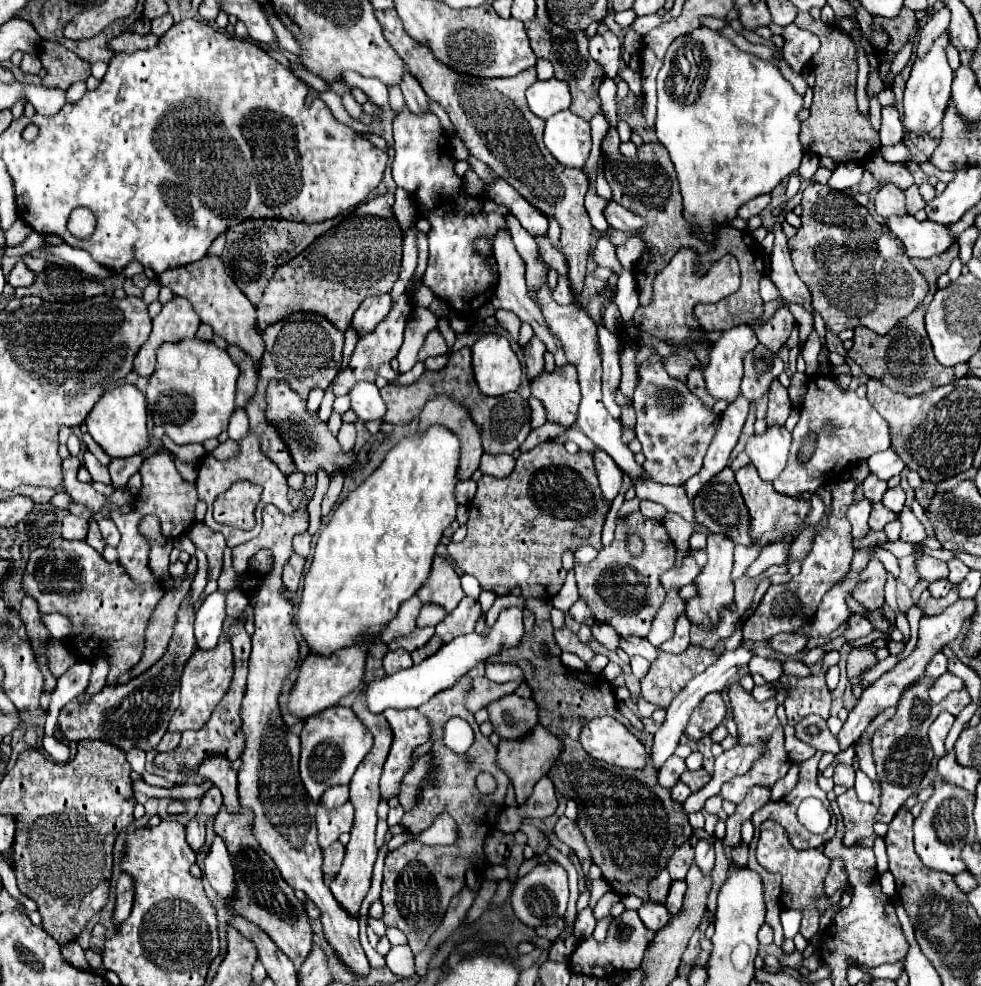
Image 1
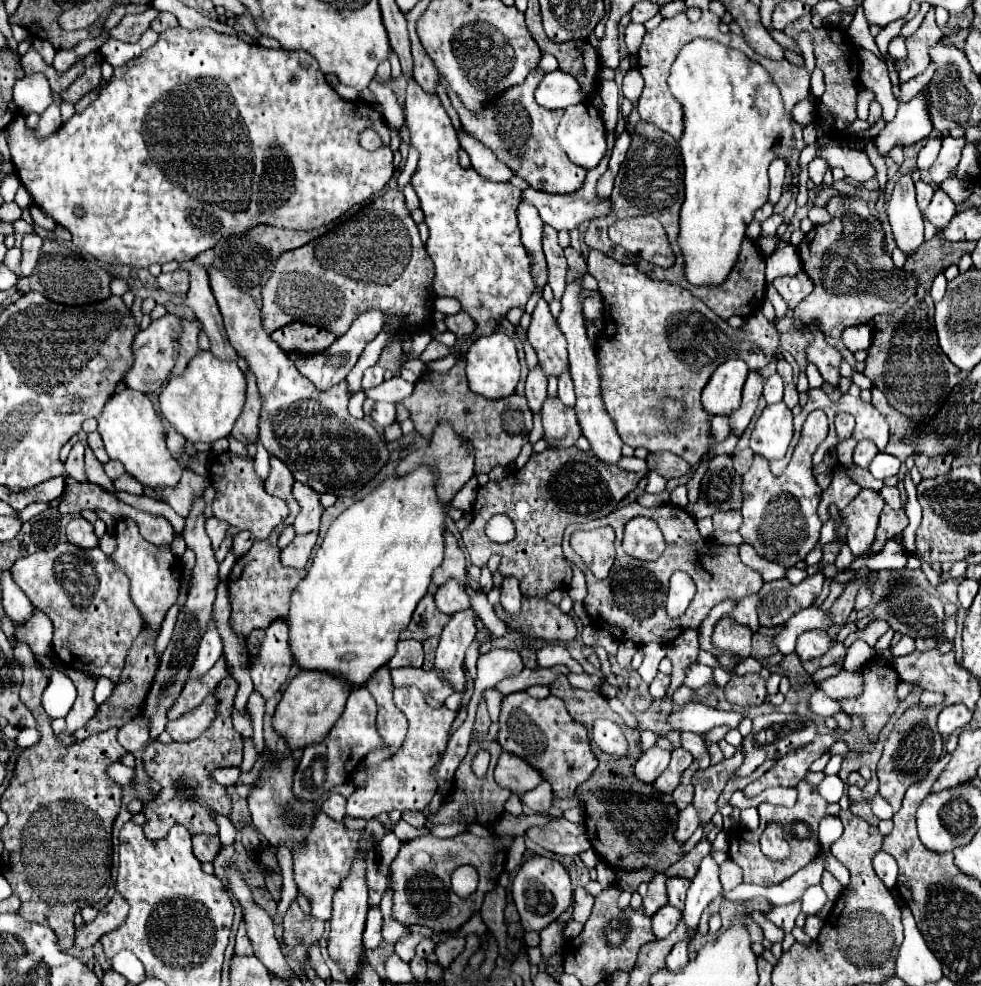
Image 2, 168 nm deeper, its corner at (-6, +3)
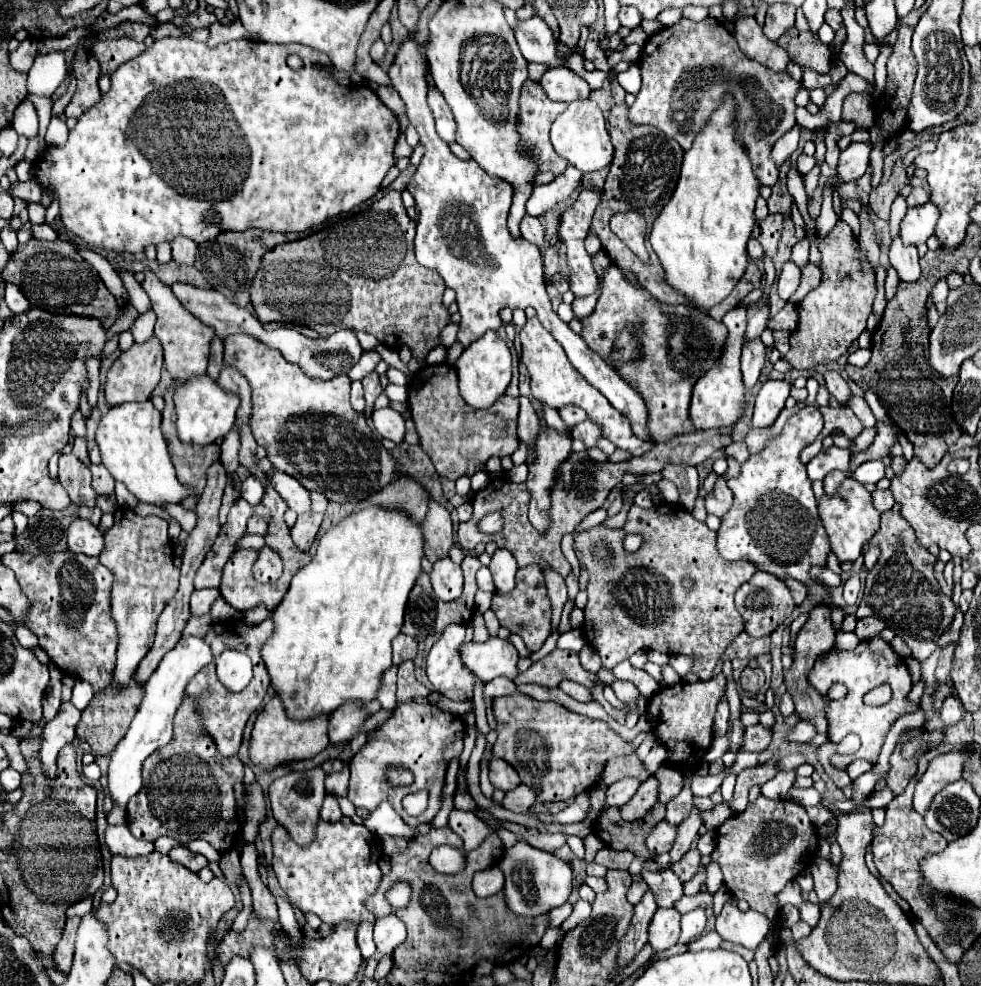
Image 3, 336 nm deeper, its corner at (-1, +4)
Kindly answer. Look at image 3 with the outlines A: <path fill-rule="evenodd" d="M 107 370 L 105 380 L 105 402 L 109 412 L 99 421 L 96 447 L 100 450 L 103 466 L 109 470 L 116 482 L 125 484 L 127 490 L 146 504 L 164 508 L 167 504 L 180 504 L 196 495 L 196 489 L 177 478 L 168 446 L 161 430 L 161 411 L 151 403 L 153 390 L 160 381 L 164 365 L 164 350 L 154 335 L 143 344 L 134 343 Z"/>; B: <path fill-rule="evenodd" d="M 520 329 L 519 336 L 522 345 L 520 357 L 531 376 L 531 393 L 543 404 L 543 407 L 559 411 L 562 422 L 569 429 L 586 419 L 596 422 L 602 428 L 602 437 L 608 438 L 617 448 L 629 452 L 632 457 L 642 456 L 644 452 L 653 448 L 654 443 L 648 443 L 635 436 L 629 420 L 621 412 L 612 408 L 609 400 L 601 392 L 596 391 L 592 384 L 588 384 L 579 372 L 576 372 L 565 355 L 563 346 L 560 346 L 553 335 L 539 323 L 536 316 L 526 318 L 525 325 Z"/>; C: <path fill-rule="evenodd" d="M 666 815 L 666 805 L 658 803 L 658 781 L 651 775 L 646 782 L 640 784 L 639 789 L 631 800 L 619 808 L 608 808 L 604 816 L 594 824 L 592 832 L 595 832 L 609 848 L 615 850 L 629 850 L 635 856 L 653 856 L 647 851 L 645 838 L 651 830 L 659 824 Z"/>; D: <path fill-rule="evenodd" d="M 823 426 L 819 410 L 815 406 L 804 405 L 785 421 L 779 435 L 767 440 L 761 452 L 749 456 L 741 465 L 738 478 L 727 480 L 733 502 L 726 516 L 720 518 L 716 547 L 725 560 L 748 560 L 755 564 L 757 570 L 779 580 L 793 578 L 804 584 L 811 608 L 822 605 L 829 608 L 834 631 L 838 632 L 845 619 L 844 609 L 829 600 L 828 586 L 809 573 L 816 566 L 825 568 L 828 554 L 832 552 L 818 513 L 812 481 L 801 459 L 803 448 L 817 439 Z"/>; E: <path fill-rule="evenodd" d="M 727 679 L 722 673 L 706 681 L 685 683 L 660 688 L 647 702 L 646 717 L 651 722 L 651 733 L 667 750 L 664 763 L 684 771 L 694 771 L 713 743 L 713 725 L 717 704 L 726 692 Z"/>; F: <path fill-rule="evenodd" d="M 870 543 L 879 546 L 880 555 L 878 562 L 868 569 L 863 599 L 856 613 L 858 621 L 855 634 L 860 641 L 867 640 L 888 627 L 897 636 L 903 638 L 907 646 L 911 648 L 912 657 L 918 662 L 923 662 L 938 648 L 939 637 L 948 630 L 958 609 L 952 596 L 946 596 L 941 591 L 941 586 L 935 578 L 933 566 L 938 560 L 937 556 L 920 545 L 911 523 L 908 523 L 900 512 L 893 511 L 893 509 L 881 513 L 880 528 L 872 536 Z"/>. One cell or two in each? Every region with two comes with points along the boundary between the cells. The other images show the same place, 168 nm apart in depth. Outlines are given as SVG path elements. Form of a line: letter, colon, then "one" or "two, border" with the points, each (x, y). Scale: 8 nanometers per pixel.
A: two, border (150, 399), (127, 401), (116, 404), (109, 409)
B: two, border (558, 410), (565, 405), (577, 405), (587, 418)
C: two, border (657, 803), (643, 817), (636, 820), (624, 819), (619, 813), (619, 808)
D: one
E: one
F: two, border (858, 619), (866, 615), (876, 615), (887, 626)

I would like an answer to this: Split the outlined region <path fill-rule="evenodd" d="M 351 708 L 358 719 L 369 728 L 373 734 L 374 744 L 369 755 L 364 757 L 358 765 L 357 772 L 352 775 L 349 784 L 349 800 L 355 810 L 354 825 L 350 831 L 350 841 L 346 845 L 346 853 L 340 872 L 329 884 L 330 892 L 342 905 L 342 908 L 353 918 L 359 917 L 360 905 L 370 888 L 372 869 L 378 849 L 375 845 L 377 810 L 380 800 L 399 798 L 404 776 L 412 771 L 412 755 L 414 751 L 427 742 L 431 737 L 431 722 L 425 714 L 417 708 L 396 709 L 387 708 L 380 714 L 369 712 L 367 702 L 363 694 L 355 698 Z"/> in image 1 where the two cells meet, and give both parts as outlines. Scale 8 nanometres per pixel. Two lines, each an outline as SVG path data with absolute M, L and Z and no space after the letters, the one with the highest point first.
M363 694L358 695L355 699L351 706L352 711L355 712L358 719L372 732L374 744L370 749L369 755L365 756L361 764L358 765L357 772L354 772L349 784L349 800L352 802L355 810L354 825L352 825L352 831L350 831L350 841L345 846L346 853L341 865L342 867L340 868L340 872L335 874L336 878L329 884L329 889L338 901L338 904L341 904L342 908L351 917L358 918L358 912L361 909L360 905L371 886L372 869L374 868L374 862L376 862L376 856L378 854L374 838L377 828L376 824L379 820L377 818L376 808L378 808L378 802L381 800L379 780L393 741L393 732L388 720L384 717L384 713L375 714L375 712L369 712Z
M387 708L383 713L392 729L393 741L381 772L379 789L380 798L389 801L391 798L399 798L404 776L412 771L414 751L431 737L431 722L417 708L406 708L406 710Z

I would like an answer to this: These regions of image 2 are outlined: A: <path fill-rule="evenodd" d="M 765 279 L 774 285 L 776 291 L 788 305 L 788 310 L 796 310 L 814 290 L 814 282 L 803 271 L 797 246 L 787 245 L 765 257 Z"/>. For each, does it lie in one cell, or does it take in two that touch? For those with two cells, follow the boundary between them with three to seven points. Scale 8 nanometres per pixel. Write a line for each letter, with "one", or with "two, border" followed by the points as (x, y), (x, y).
A: two, border (802, 270), (792, 275), (778, 276), (771, 282)

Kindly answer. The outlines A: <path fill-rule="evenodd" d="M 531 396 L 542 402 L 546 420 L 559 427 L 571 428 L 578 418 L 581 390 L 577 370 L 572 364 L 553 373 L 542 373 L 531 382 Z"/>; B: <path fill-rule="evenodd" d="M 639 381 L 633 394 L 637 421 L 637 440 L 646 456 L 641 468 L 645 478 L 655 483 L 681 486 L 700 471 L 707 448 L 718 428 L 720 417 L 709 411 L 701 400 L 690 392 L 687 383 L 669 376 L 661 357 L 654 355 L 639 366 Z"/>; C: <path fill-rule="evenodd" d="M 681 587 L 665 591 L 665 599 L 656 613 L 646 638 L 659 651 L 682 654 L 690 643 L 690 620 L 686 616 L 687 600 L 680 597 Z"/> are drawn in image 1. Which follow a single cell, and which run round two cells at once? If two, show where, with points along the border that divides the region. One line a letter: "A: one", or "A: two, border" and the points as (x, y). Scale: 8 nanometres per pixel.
A: one
B: one
C: two, border (684, 613), (675, 622), (671, 637), (656, 646)

